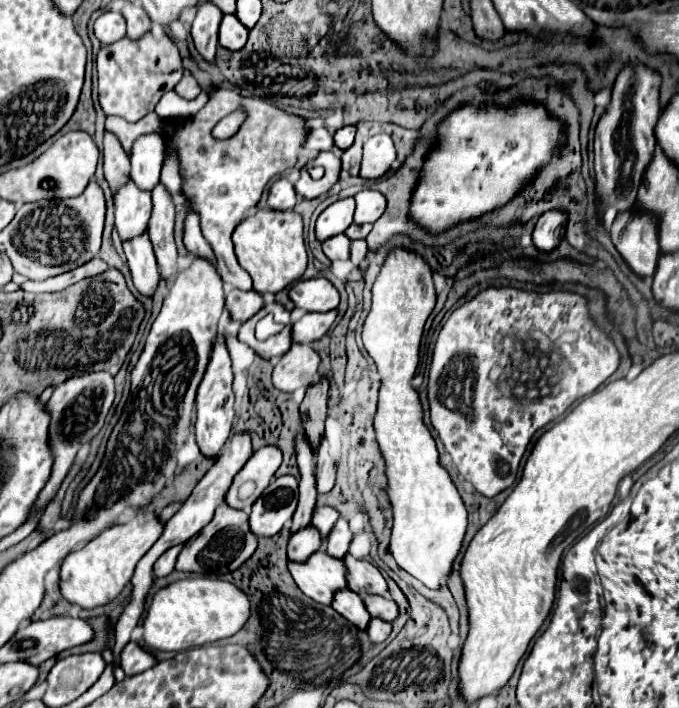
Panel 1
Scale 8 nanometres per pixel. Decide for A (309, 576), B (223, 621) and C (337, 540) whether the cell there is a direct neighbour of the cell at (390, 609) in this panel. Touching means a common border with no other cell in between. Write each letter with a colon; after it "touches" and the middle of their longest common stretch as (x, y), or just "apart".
A: apart
B: apart
C: apart

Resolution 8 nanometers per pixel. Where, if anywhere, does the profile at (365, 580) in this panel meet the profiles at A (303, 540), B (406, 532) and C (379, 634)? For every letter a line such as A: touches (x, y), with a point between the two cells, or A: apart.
A: apart
B: apart
C: apart

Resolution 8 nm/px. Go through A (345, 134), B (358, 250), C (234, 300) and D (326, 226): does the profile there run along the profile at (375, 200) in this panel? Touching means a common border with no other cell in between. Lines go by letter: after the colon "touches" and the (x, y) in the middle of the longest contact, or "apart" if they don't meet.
A: apart
B: apart
C: apart
D: touches (354, 209)

